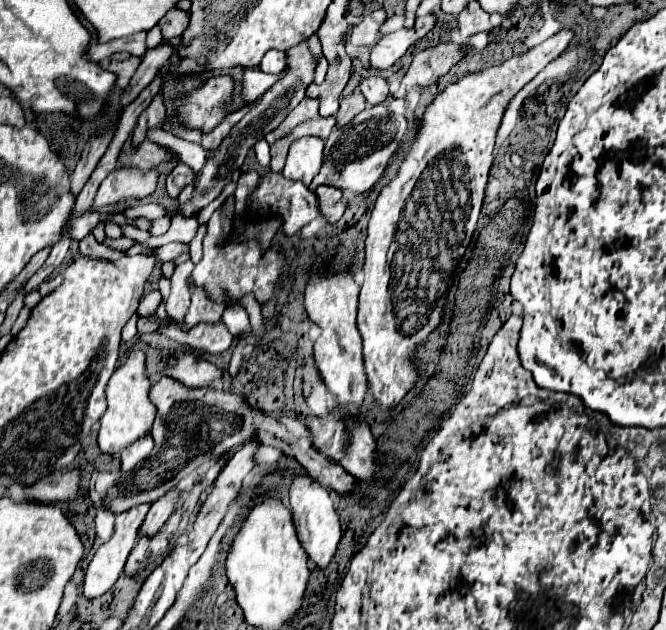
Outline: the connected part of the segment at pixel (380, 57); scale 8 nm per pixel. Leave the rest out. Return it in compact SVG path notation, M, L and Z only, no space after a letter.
M426 15L426 17L418 17L416 25L412 29L400 29L400 31L382 35L378 45L372 47L370 65L376 71L390 69L408 51L410 45L414 45L418 39L422 39L434 27L434 23L436 23L436 17Z

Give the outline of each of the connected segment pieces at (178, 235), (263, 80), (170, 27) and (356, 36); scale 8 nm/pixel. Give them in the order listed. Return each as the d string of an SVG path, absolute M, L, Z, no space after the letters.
M176 214L171 218L170 229L162 236L152 236L142 245L145 247L155 248L170 242L189 243L197 233L199 224L197 217L186 218L180 214Z
M246 69L244 73L244 97L248 103L256 101L266 89L270 89L276 79L282 79L282 75L286 75L286 69L282 73L276 75L266 75L264 71L256 71L256 69Z
M174 9L174 11L166 13L166 15L158 21L158 25L160 25L160 29L162 29L162 37L164 37L164 39L182 37L182 31L186 31L186 25L190 25L190 11Z
M378 9L372 11L368 15L362 17L362 21L358 23L358 27L352 29L348 41L352 45L372 45L380 33L380 25L386 21L386 11Z

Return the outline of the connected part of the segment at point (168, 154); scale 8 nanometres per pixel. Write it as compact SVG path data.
M146 139L140 149L128 155L120 155L120 165L122 167L138 167L138 169L150 169L150 167L160 167L162 163L170 163L174 161L174 153L158 143L152 143L150 139Z

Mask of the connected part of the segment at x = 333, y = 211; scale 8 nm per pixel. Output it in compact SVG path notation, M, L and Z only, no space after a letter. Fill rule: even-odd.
M322 185L316 189L316 195L320 201L320 213L328 219L328 223L336 223L348 209L348 201L344 199L344 193L338 191L336 187Z

